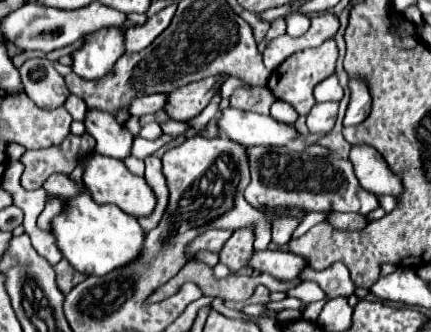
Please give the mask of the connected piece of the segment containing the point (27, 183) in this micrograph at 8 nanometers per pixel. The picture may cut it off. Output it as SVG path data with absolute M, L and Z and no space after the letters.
M71 137L65 139L61 145L27 151L21 157L21 163L25 165L25 171L21 175L21 187L23 189L39 189L41 181L45 181L53 173L69 175L75 169L77 155L93 151L91 137Z

